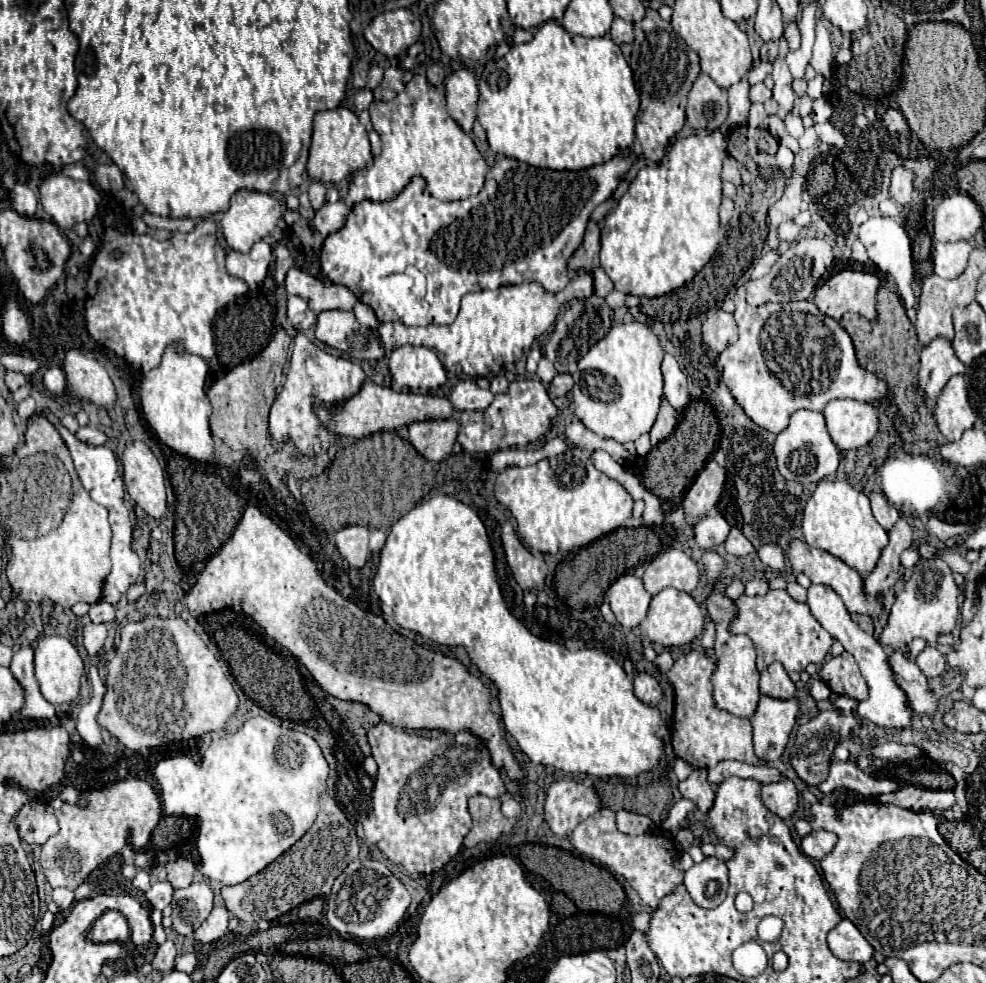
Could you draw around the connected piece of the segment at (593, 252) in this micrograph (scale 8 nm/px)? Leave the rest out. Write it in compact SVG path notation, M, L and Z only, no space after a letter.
M589 220L585 238L581 246L573 252L573 256L567 260L571 270L587 270L593 272L599 268L599 226Z

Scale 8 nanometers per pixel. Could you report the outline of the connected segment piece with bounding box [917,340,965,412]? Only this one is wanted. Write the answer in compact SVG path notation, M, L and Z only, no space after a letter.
M933 340L927 348L923 348L917 386L925 394L927 408L931 412L943 386L955 374L965 374L965 366L955 358L953 348L947 340Z

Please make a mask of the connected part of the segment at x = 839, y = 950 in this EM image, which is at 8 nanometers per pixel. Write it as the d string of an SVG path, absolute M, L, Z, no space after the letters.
M843 918L829 932L827 942L829 942L833 956L837 956L839 960L865 964L873 958L873 946L861 936L861 932L855 928L855 924L847 918Z

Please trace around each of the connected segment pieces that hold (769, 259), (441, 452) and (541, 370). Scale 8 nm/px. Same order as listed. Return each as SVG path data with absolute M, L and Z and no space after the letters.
M767 252L754 262L754 269L751 273L751 279L757 279L765 276L771 270L771 266L779 260L779 252Z
M455 418L413 422L409 424L409 440L421 456L431 462L441 462L451 454L459 428Z
M543 356L543 358L541 358L541 362L539 362L539 368L537 368L537 376L541 378L543 386L549 386L549 382L553 380L553 376L555 376L555 374L557 374L555 366L547 360L547 356Z

